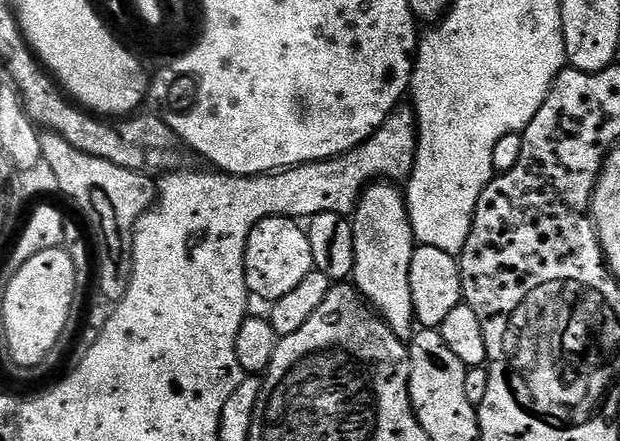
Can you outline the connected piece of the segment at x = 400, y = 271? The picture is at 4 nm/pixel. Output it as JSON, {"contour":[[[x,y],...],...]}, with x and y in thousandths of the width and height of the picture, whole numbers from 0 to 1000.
{"contour":[[[610,408],[584,433],[577,472],[568,488],[574,599],[569,646],[606,705],[611,721],[632,744],[640,766],[660,769],[671,748],[661,610],[671,565],[661,492],[655,478],[653,438],[640,420]]]}

